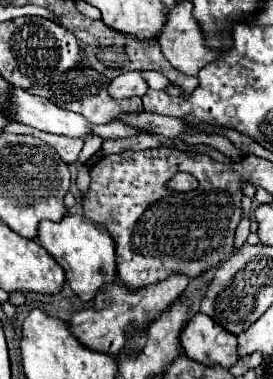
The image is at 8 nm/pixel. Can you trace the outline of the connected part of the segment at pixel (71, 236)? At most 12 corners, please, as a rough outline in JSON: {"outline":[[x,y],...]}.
{"outline":[[68,213],[42,221],[38,243],[72,291],[94,299],[116,279],[104,227]]}

